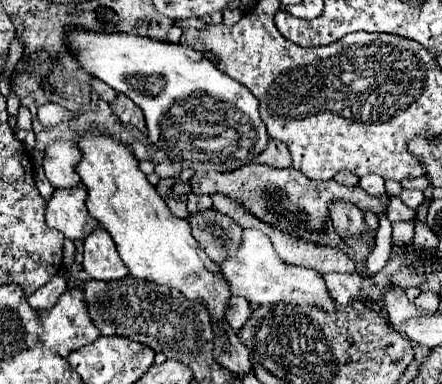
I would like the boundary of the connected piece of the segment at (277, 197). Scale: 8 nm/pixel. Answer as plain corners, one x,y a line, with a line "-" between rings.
245,164
239,170
233,172
195,172
189,180
191,192
193,194
213,194
213,192
221,192
225,196
231,196
235,200
241,200
247,210
251,214
255,214
257,218
265,220
271,226
281,226
281,228
305,228
305,230
321,230
325,228
325,224
329,222
329,212
327,206
331,200
335,198
343,198
343,200
351,200
355,206
359,206
361,210
371,210
375,214
385,212
389,196
381,196
381,198
371,198
363,188
353,186
341,186
335,180
325,180
325,182
315,182
307,176
303,176
299,170
295,168
285,168
285,170
277,170
271,166
263,166
263,164

